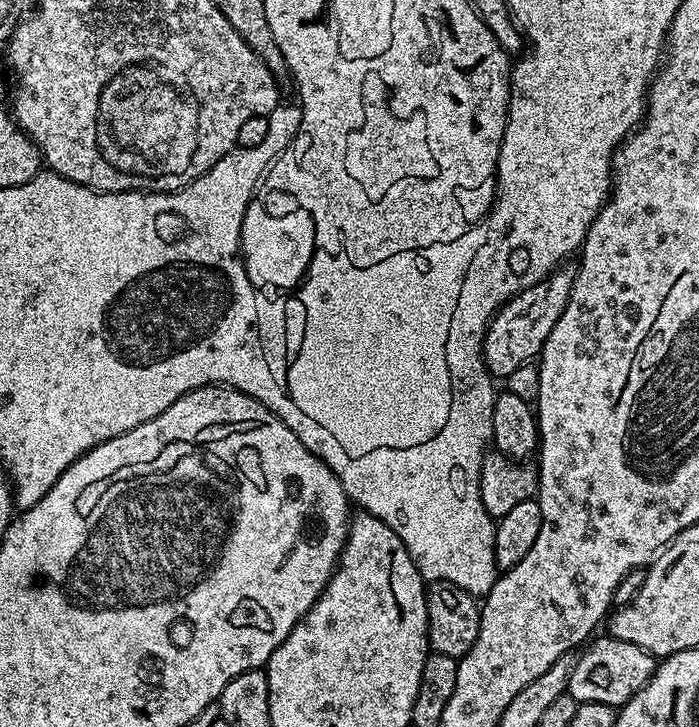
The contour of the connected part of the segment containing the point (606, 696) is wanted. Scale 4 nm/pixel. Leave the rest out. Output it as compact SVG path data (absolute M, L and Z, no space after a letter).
M604 634L601 640L595 640L593 639L579 653L574 674L570 674L567 695L574 697L581 704L602 702L613 706L623 706L631 696L638 694L638 690L646 686L646 682L656 670L657 657L630 642L616 640L610 634Z

